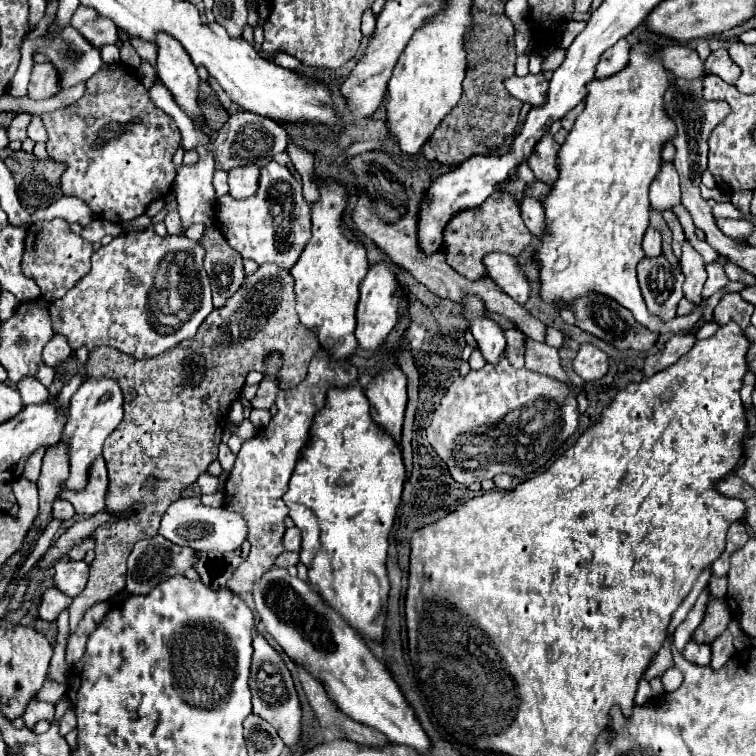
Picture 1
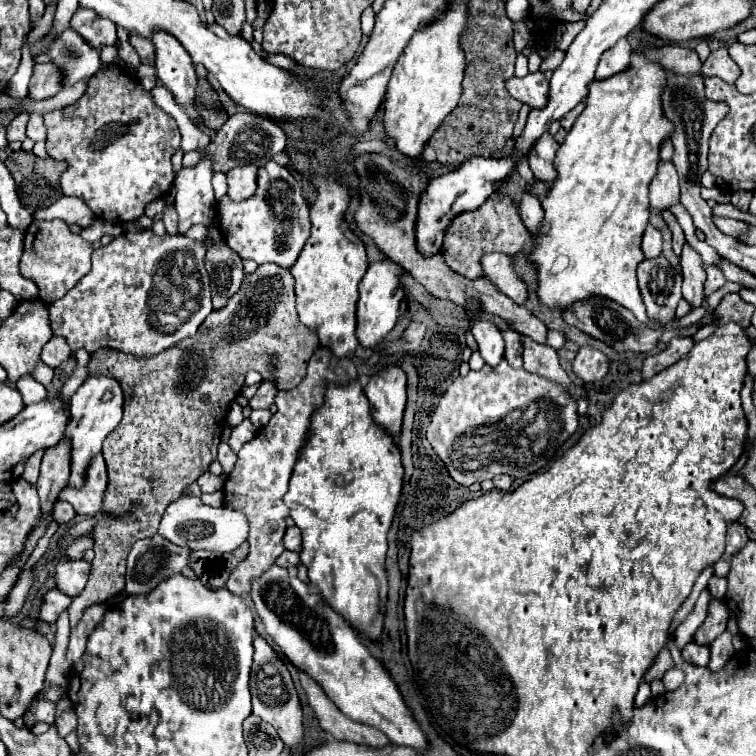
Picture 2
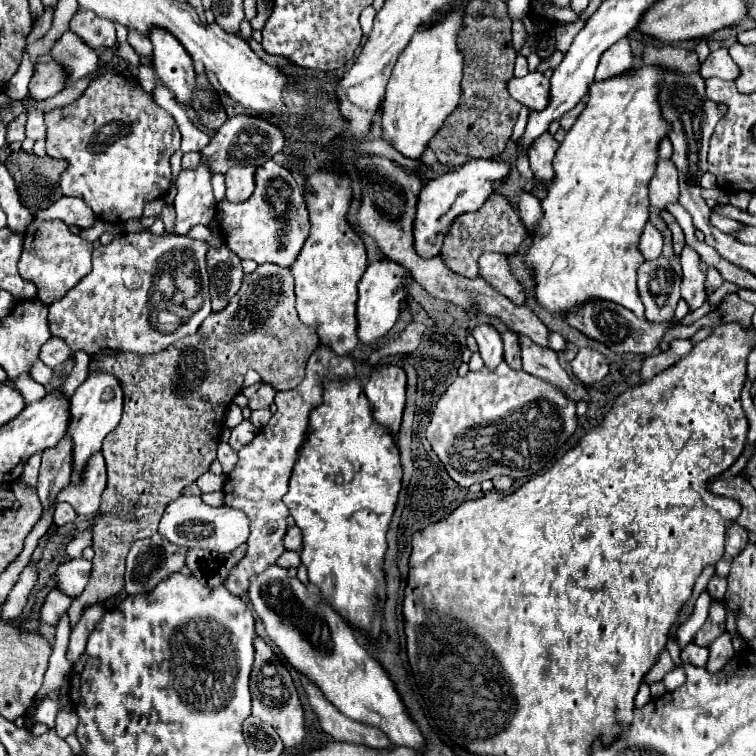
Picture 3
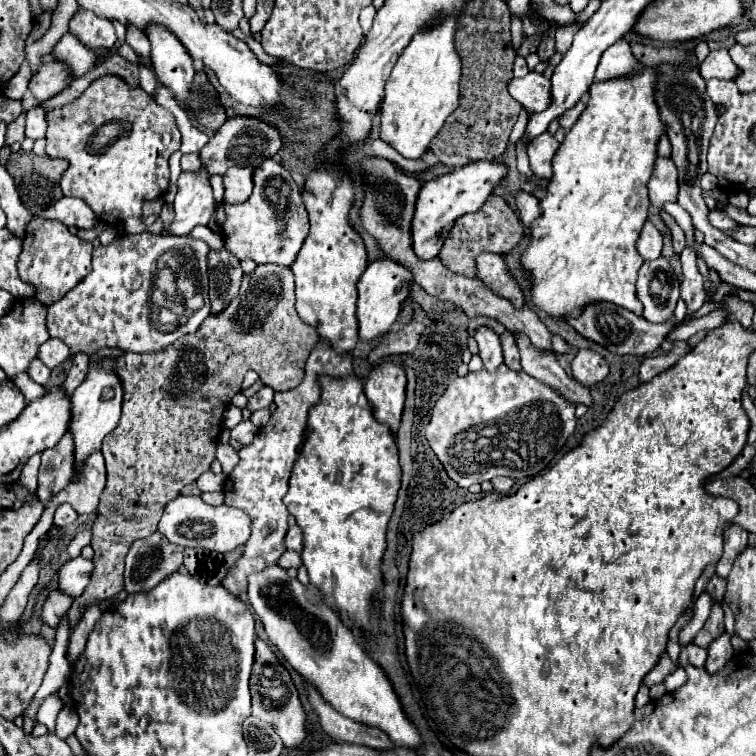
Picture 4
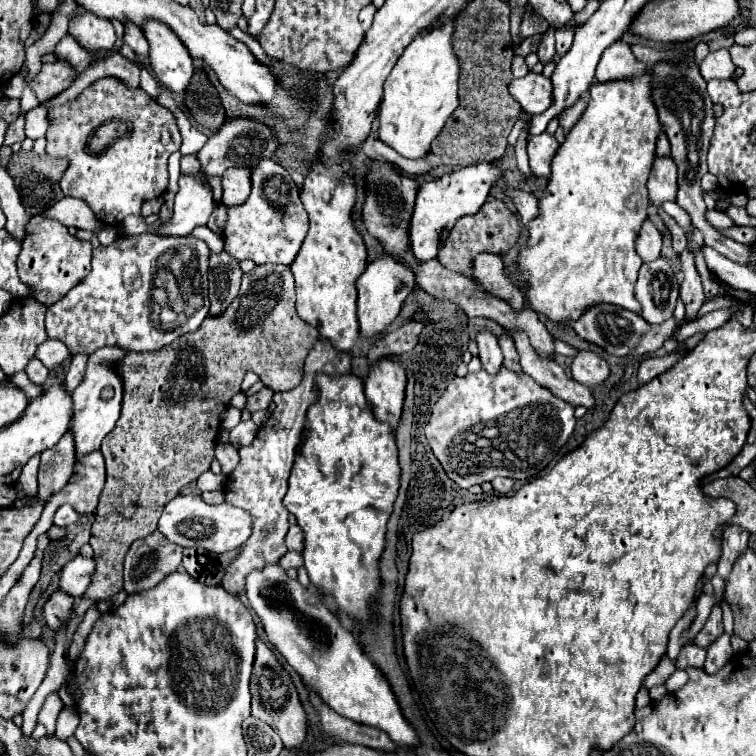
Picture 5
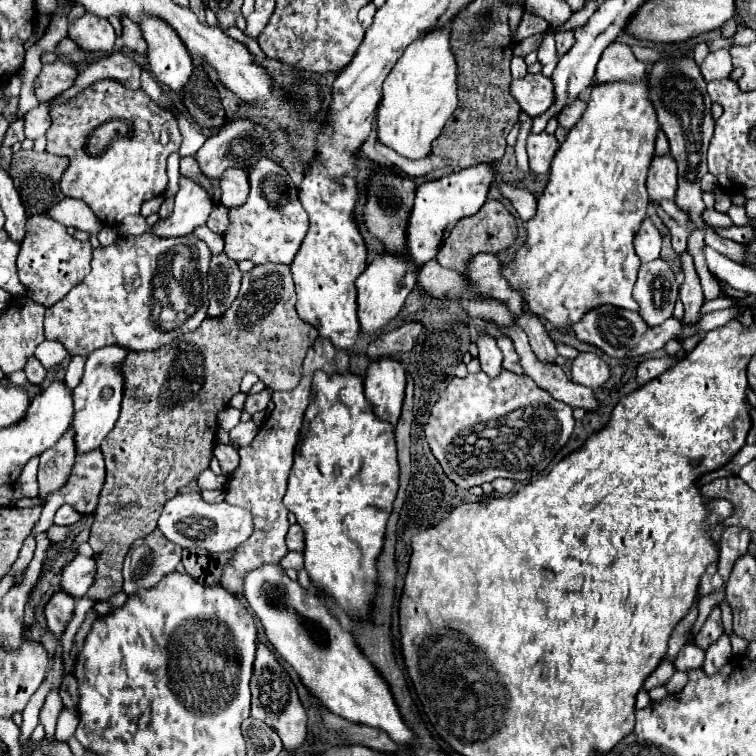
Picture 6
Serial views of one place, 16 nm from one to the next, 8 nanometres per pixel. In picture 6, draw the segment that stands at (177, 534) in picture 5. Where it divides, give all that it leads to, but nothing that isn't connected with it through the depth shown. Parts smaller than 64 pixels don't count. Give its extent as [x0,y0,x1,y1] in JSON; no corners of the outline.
[158,492,252,552]

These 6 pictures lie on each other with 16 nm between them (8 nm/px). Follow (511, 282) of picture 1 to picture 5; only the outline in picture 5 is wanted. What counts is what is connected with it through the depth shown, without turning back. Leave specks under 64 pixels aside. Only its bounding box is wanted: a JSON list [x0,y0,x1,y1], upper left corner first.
[472,254,524,312]

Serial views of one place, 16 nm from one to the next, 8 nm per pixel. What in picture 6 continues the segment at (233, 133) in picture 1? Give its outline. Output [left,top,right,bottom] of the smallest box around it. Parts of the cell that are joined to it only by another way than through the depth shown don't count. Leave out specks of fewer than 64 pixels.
[194,120,272,180]

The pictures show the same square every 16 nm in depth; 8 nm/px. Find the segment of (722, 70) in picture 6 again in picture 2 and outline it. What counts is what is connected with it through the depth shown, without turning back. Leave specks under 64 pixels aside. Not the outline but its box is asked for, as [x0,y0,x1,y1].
[702,48,740,83]

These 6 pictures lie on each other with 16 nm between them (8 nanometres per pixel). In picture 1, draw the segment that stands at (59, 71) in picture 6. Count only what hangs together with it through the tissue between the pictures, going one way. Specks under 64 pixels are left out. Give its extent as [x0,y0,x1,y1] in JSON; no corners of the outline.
[28,62,60,100]

